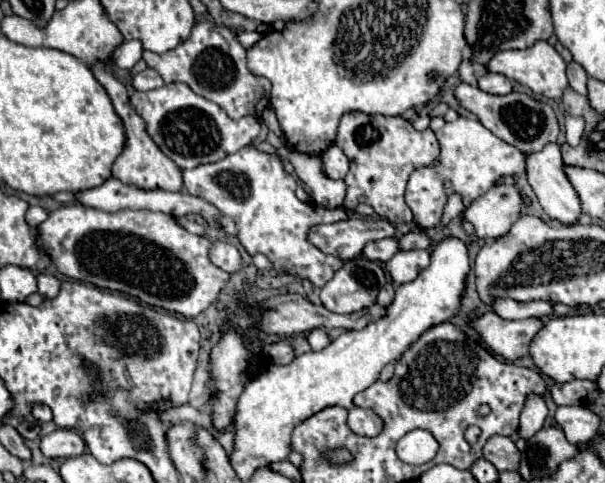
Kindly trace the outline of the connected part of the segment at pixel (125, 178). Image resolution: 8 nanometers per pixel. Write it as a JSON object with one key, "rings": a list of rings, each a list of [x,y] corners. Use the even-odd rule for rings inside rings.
{"rings":[[[96,62],[92,66],[92,72],[94,72],[96,80],[108,90],[108,96],[114,104],[114,110],[120,116],[120,120],[124,122],[124,130],[126,130],[126,142],[124,142],[124,148],[122,148],[120,156],[112,164],[112,176],[118,178],[124,184],[138,186],[142,190],[158,190],[160,188],[160,190],[168,190],[168,192],[180,192],[182,190],[182,172],[180,172],[180,168],[166,154],[162,154],[162,150],[152,142],[152,138],[146,132],[144,120],[134,112],[134,108],[128,100],[126,88],[106,70],[104,62]]]}

